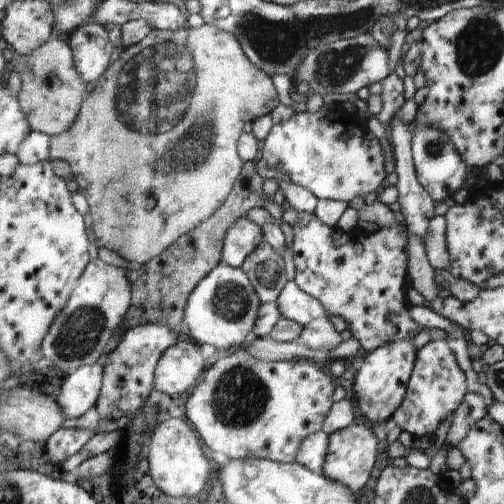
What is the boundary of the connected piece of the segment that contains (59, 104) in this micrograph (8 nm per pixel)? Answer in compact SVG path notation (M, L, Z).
M52 40L32 56L23 56L14 61L14 70L24 72L24 90L20 92L22 106L29 115L34 131L60 136L70 131L84 100L88 98L88 82L78 70L74 50L66 40Z

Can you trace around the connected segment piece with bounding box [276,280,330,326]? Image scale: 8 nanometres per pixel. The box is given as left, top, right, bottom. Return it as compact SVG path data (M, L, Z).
M294 280L288 281L282 288L276 302L278 302L278 312L283 318L302 326L308 326L316 318L330 317L326 312L326 306L322 306L322 302L303 292Z

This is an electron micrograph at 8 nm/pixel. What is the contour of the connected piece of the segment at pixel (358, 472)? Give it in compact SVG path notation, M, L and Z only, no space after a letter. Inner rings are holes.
M352 424L330 435L329 458L325 462L323 474L337 482L344 482L353 493L358 493L370 478L376 454L378 454L378 442L374 432L365 424Z

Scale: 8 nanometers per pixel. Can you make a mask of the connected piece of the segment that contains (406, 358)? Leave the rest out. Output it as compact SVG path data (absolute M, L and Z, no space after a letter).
M411 339L390 342L380 346L373 353L366 354L364 364L354 376L353 400L370 424L389 420L401 407L410 378L413 376L414 366L417 364L418 353L419 350Z

